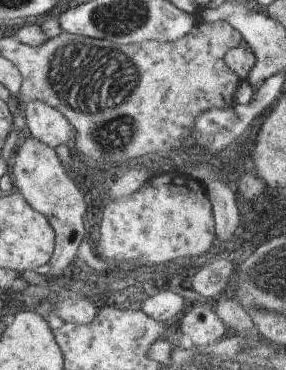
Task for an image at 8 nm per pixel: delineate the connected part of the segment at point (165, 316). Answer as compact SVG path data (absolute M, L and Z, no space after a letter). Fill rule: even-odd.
M170 291L154 293L141 304L142 312L159 323L170 322L173 316L180 315L186 308L183 298Z

